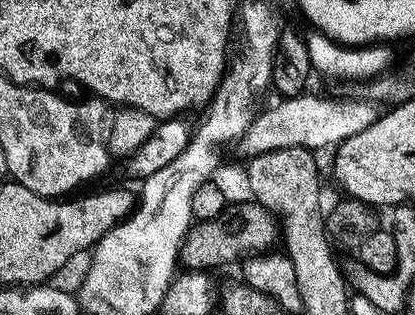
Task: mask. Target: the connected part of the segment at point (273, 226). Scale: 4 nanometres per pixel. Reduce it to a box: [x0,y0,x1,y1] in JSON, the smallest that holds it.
[181,203,281,271]

